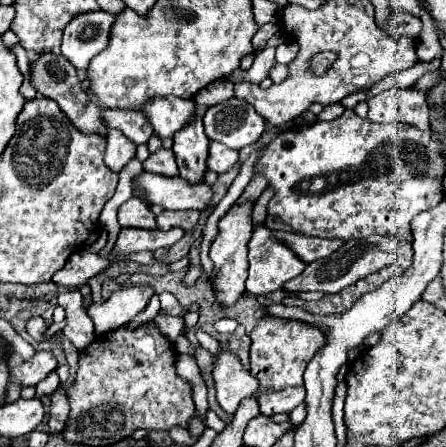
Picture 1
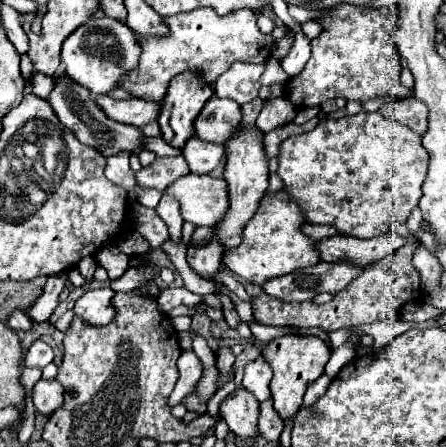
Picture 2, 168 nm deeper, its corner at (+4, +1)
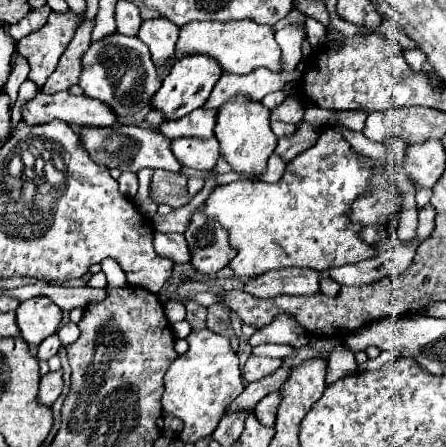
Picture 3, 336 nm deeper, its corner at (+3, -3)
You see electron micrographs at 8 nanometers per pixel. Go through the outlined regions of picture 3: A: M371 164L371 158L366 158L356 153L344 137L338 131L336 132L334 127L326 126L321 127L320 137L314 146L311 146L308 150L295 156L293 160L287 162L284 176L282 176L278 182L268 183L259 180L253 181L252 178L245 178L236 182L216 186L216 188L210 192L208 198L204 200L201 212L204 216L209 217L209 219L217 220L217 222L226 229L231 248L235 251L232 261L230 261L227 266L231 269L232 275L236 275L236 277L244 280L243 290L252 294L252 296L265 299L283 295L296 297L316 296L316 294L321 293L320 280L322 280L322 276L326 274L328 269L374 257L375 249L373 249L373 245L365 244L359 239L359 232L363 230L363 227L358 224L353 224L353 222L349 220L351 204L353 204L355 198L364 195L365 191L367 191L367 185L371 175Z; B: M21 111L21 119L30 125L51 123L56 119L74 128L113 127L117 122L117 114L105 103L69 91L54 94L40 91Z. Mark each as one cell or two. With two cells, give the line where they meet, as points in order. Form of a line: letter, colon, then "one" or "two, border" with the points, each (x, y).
A: two, border (323, 274), (316, 269), (292, 266), (268, 270), (262, 275), (244, 280)
B: one

